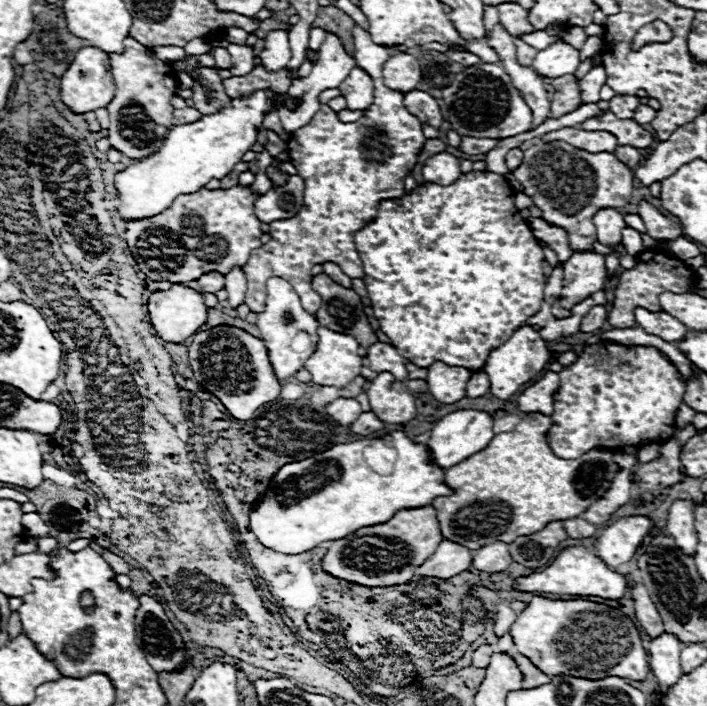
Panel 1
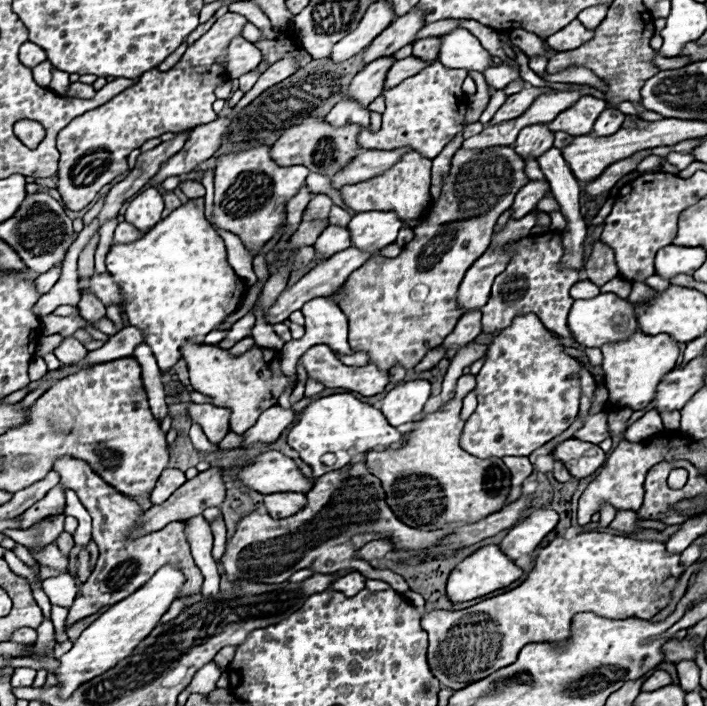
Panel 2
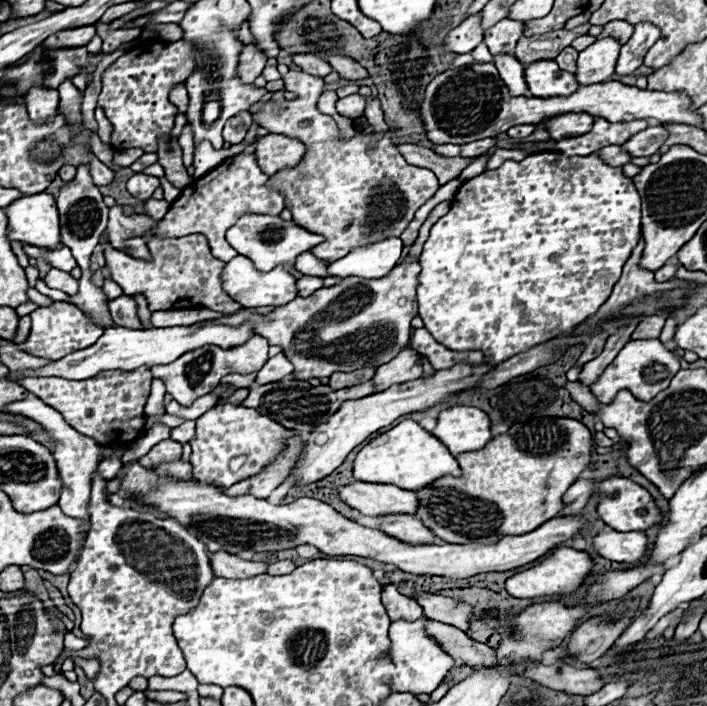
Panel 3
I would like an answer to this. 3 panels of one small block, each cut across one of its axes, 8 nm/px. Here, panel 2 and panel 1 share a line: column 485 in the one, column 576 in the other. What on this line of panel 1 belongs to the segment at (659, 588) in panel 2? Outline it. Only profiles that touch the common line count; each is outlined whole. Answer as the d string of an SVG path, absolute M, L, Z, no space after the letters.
M534 596L532 602L518 614L518 620L512 624L510 636L516 650L528 656L528 660L532 660L532 664L536 664L536 668L540 668L540 672L544 672L546 676L564 674L584 676L588 680L600 680L604 676L624 676L628 680L644 680L650 672L648 654L642 648L640 632L634 622L620 610L608 608L604 604L586 600L548 600L542 596Z

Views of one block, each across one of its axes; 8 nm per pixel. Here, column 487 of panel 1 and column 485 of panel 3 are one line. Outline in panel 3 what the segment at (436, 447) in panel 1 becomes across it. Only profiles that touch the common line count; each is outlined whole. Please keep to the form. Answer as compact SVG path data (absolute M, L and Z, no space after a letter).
M454 406L442 410L432 434L440 438L454 456L482 450L492 440L488 414L474 406Z

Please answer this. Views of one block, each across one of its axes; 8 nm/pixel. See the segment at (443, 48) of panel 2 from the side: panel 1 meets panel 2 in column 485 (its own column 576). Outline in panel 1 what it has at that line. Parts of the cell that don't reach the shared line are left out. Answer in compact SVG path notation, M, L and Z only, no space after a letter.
M554 42L540 50L532 62L532 68L548 78L560 78L564 74L574 74L580 66L580 50L568 42Z

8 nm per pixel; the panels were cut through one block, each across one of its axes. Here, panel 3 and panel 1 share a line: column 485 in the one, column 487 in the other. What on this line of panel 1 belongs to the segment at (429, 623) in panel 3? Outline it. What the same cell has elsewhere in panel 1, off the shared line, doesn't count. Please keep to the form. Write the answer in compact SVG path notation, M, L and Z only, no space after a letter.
M484 644L484 646L480 646L480 648L474 652L474 656L472 656L472 664L478 666L478 668L486 668L488 662L490 662L490 656L492 656L492 654L494 654L494 646Z

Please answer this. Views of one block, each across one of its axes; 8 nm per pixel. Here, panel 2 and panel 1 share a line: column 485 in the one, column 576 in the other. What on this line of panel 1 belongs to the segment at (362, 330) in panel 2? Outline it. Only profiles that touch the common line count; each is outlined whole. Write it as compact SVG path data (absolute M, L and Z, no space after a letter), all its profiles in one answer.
M560 140L542 142L528 148L522 164L514 170L514 178L522 184L524 194L530 196L542 210L542 218L548 224L566 230L572 252L594 252L592 244L598 242L598 238L592 218L600 208L626 206L634 190L634 172L614 154L590 154Z

